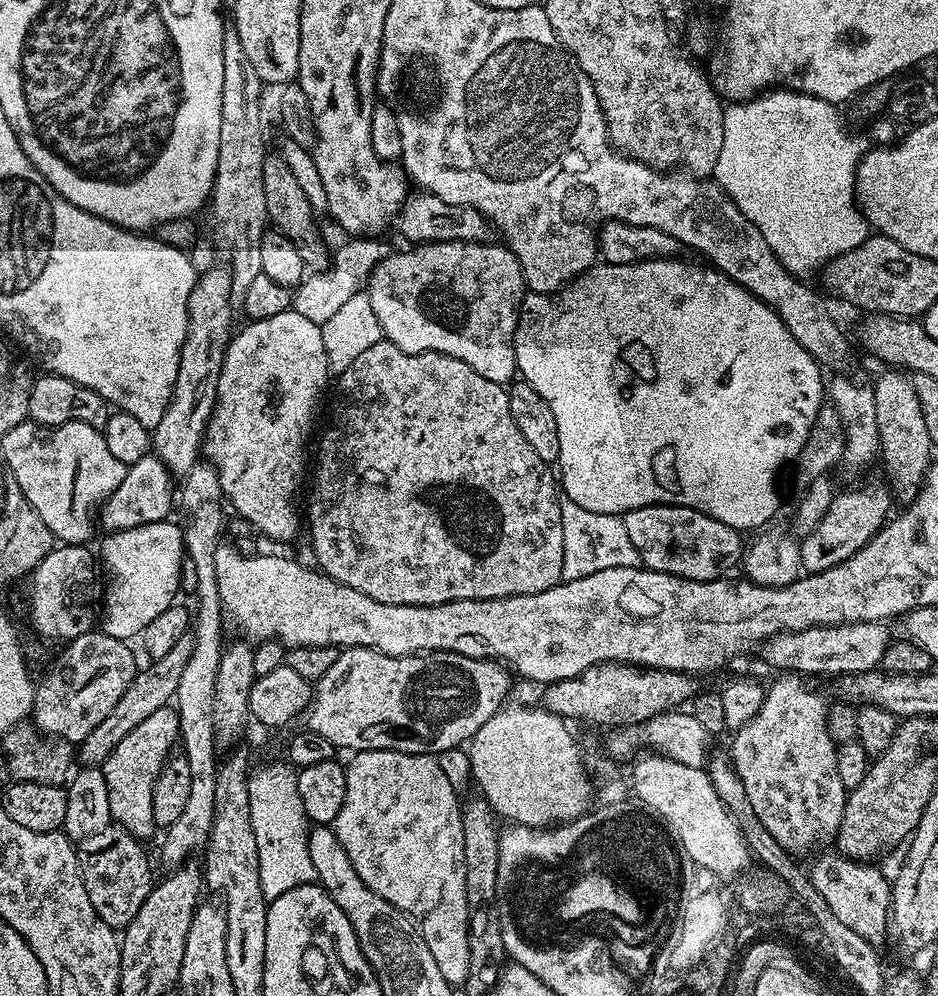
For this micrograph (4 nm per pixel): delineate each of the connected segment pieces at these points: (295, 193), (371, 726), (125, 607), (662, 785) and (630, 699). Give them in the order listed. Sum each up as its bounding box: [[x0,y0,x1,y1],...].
[[262,154,330,272],[306,648,513,756],[100,520,186,641],[631,754,752,880],[541,661,699,728]]

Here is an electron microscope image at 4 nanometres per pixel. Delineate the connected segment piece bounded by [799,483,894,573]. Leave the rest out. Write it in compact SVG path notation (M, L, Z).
M887 483L864 484L853 492L841 491L834 498L834 502L830 502L830 510L826 510L826 518L822 518L818 526L814 526L809 536L799 541L801 569L805 573L821 572L846 562L846 558L862 550L866 542L870 542L870 538L874 538L884 527L889 519L888 511L891 510L892 504L894 505L894 497Z

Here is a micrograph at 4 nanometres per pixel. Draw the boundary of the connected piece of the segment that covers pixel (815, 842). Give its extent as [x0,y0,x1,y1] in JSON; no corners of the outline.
[730,674,846,854]

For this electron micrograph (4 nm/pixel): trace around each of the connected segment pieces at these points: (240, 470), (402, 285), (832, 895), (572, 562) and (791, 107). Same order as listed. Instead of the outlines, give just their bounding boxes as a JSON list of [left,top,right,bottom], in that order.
[[202,310,330,540],[366,242,526,386],[810,850,892,946],[562,499,641,580],[714,90,874,278]]

